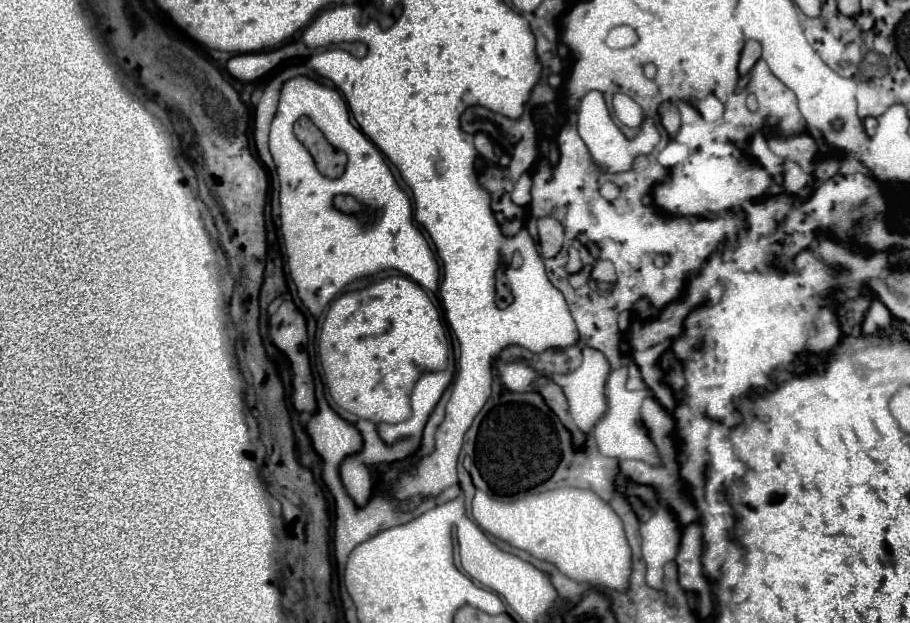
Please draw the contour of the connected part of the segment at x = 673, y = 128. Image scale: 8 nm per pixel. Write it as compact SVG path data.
M666 101L657 112L661 119L661 125L670 136L672 144L682 126L679 104L680 101Z

